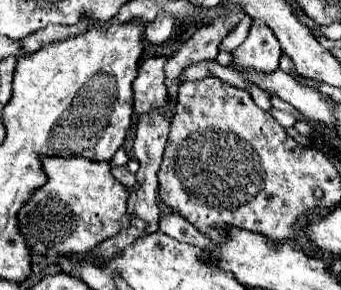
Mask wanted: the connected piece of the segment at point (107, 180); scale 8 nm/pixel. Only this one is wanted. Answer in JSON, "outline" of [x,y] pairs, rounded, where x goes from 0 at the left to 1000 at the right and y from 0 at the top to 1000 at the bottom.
{"outline":[[[126,538],[120,545],[126,593],[138,607],[138,628],[97,662],[97,676],[67,703],[56,724],[56,807],[67,814],[73,841],[97,876],[120,869],[120,890],[132,883],[185,883],[185,876],[255,876],[267,855],[296,841],[308,821],[343,807],[361,779],[378,779],[378,738],[372,738],[372,655],[337,621],[326,600],[320,559],[279,559],[255,552],[243,538],[226,545],[185,545],[185,538]]]}

